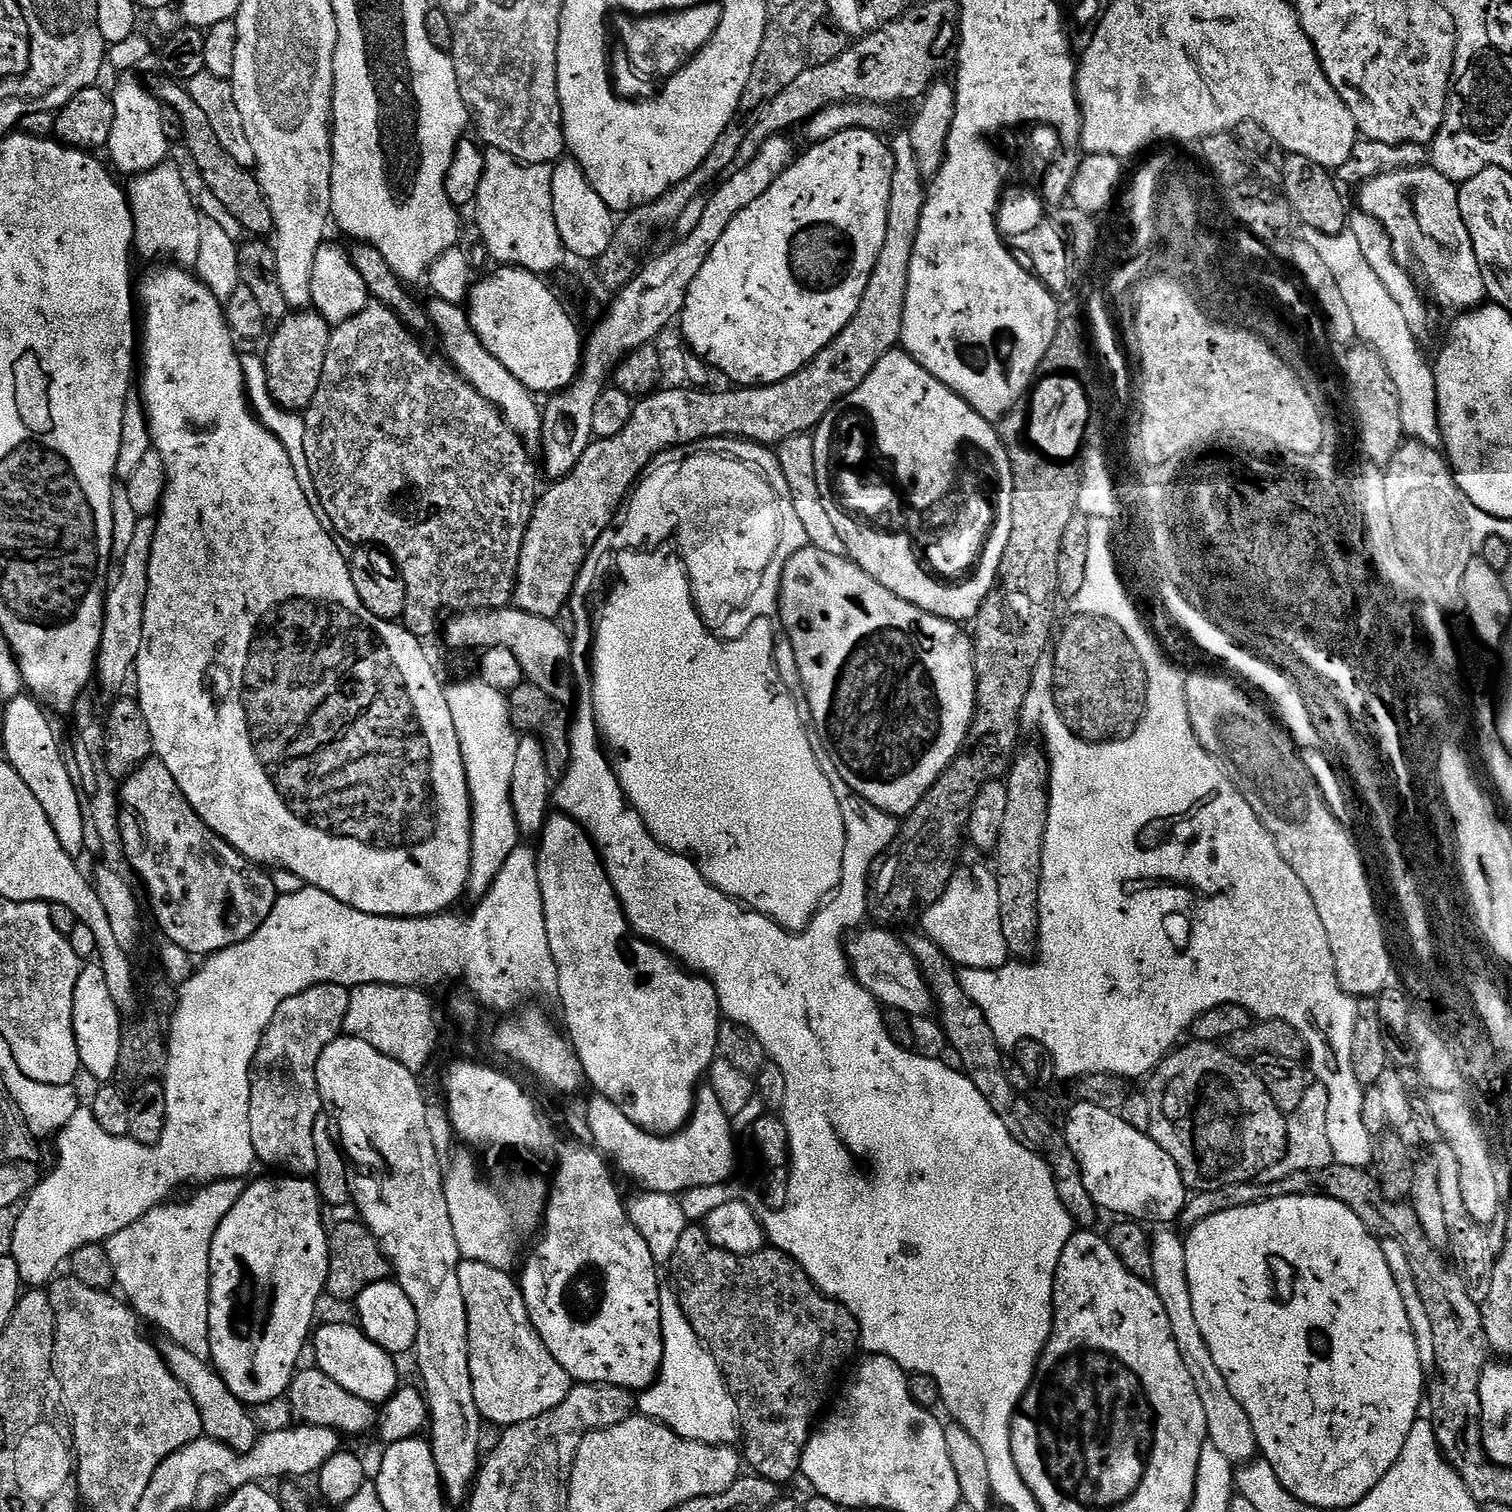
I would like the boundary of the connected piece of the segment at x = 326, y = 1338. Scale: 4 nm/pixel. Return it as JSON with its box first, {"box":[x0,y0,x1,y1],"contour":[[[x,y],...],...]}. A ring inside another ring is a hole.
{"box":[312,1325,400,1406],"contour":[[[319,1325],[312,1336],[312,1351],[316,1356],[315,1365],[321,1372],[333,1378],[338,1386],[355,1394],[373,1406],[382,1406],[391,1399],[400,1386],[398,1368],[393,1353],[385,1351],[370,1339],[359,1325]]]}

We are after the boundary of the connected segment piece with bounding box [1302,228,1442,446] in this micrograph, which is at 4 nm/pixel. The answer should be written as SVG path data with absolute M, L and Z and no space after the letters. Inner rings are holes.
M1304 228L1303 239L1318 250L1326 262L1342 295L1346 298L1351 317L1354 318L1354 330L1357 337L1367 347L1372 348L1382 358L1400 399L1400 413L1405 437L1417 444L1436 446L1441 443L1440 411L1436 405L1436 374L1430 360L1420 353L1421 341L1417 340L1406 326L1402 309L1390 298L1390 293L1382 286L1381 279L1366 262L1358 241L1349 230L1331 236L1322 234L1313 228Z

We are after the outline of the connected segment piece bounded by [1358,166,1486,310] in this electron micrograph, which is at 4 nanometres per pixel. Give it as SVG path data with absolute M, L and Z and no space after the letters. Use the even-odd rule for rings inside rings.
M1430 166L1418 168L1395 168L1392 172L1382 172L1372 176L1359 185L1359 211L1373 216L1386 230L1392 240L1393 250L1401 261L1420 260L1420 272L1432 291L1432 296L1444 308L1455 310L1471 310L1486 300L1486 289L1482 270L1478 266L1478 258L1474 250L1474 242L1470 242L1470 230L1466 230L1466 222L1462 222L1462 210L1458 206L1460 190L1438 170Z

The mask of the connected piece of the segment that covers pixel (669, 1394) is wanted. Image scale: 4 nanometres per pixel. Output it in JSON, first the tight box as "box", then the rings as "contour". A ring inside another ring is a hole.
{"box":[638,1287,741,1446],"contour":[[[675,1287],[662,1292],[662,1323],[664,1325],[664,1357],[660,1374],[653,1387],[645,1388],[638,1396],[639,1415],[656,1420],[687,1440],[703,1444],[732,1446],[741,1439],[736,1397],[720,1372],[718,1362],[704,1341],[694,1334],[694,1326],[686,1318]]]}

